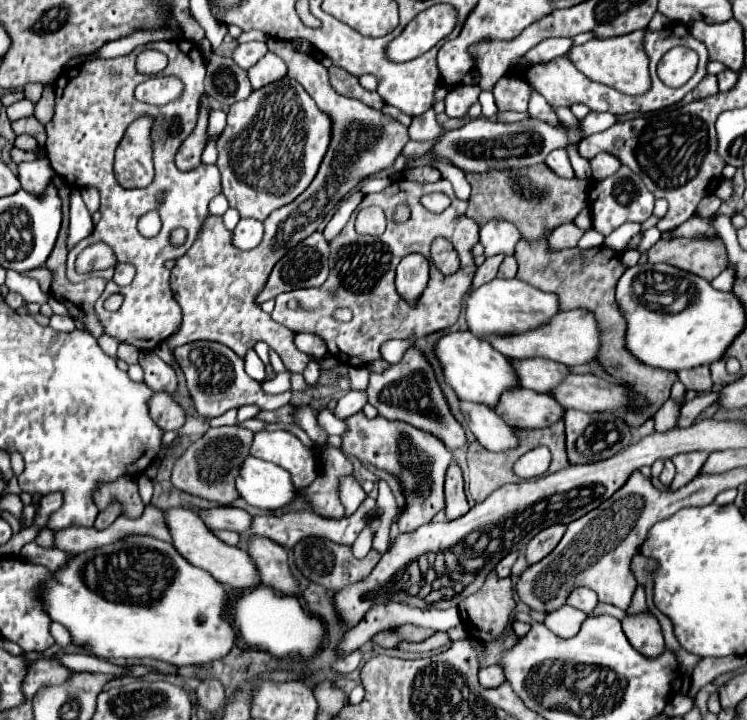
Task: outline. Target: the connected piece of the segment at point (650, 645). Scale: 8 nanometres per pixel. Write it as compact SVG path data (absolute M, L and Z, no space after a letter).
M651 612L627 616L623 620L623 632L625 632L629 644L633 644L633 648L647 658L649 656L657 658L665 650L661 626Z

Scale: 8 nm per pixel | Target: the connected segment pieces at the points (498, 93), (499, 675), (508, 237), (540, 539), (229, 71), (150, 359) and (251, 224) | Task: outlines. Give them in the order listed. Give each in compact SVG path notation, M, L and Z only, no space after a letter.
M505 74L495 84L493 96L499 112L509 112L509 110L525 112L529 102L529 86L521 78L515 78L513 74Z
M487 666L479 670L479 682L483 688L495 688L501 686L505 682L505 674L501 670L501 666Z
M495 218L489 220L479 228L479 242L485 248L485 256L495 256L495 254L507 254L511 256L515 250L517 240L521 238L517 226L513 226L507 220Z
M553 524L545 530L541 530L535 538L531 538L527 542L527 546L523 548L523 556L527 560L527 564L537 564L539 560L543 560L563 538L565 534L565 526L563 524Z
M211 54L207 58L207 76L205 76L205 94L219 100L221 104L235 104L247 100L251 94L251 84L247 72L241 70L231 58Z
M139 352L139 364L145 372L145 384L155 392L177 392L177 374L155 352Z
M253 218L239 220L239 224L233 228L233 246L241 250L251 250L255 248L263 238L263 224Z

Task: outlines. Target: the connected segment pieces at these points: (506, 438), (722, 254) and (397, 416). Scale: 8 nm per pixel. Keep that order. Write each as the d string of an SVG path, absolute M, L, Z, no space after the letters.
M463 402L459 404L463 416L469 422L473 436L491 452L503 452L519 444L511 426L507 426L489 406Z
M659 240L647 254L651 264L667 262L705 280L713 280L729 266L727 250L721 240Z
M415 348L403 354L401 362L389 366L383 374L371 372L369 388L367 388L369 404L373 404L381 416L389 420L403 420L419 430L427 430L441 438L449 450L455 450L465 444L465 432L461 424L449 412L449 406L443 398L443 392L435 380L435 374L423 354Z

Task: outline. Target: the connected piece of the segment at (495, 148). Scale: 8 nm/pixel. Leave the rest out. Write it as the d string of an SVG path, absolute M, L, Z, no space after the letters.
M429 108L425 114L419 114L417 118L413 118L409 126L409 136L411 140L437 140L431 154L437 158L449 160L463 172L487 172L491 168L511 170L511 168L541 164L545 162L547 154L551 154L553 150L579 144L583 140L583 130L581 130L581 124L567 126L561 122L559 126L553 126L549 122L535 120L535 118L511 122L511 124L479 118L457 130L443 130L435 120L433 108Z

